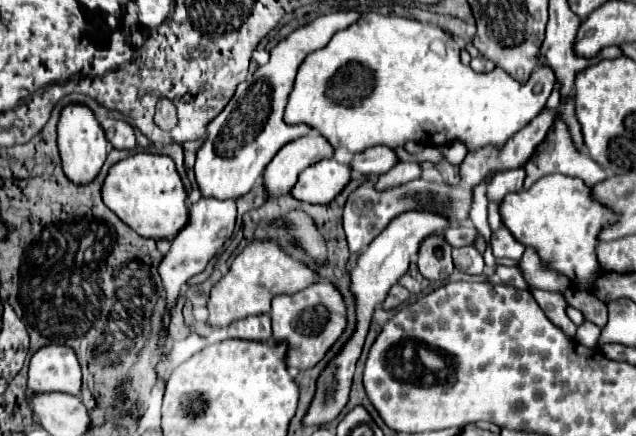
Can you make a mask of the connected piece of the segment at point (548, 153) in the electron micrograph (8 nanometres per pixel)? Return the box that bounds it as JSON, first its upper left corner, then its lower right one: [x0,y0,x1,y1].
[523,114,606,190]

